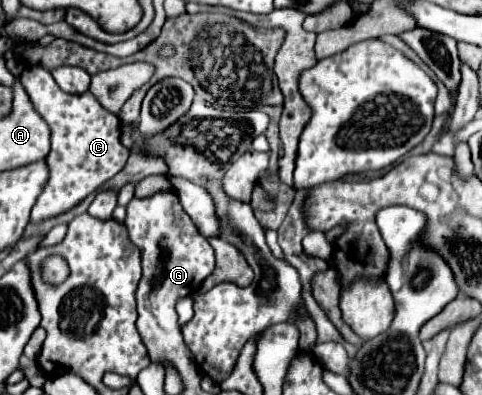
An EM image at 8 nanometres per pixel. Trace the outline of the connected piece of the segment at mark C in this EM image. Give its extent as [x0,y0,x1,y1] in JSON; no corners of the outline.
[20,66,128,222]

